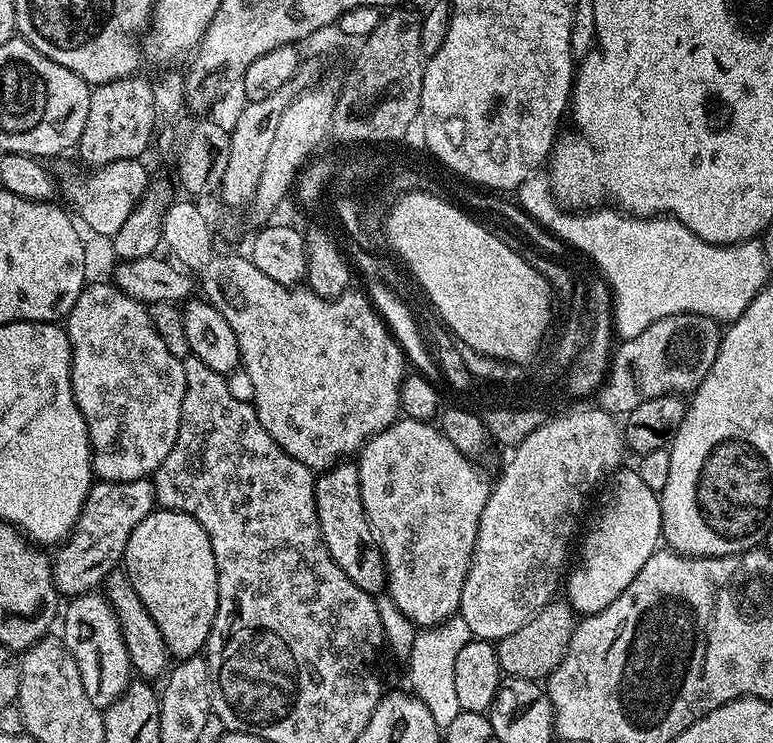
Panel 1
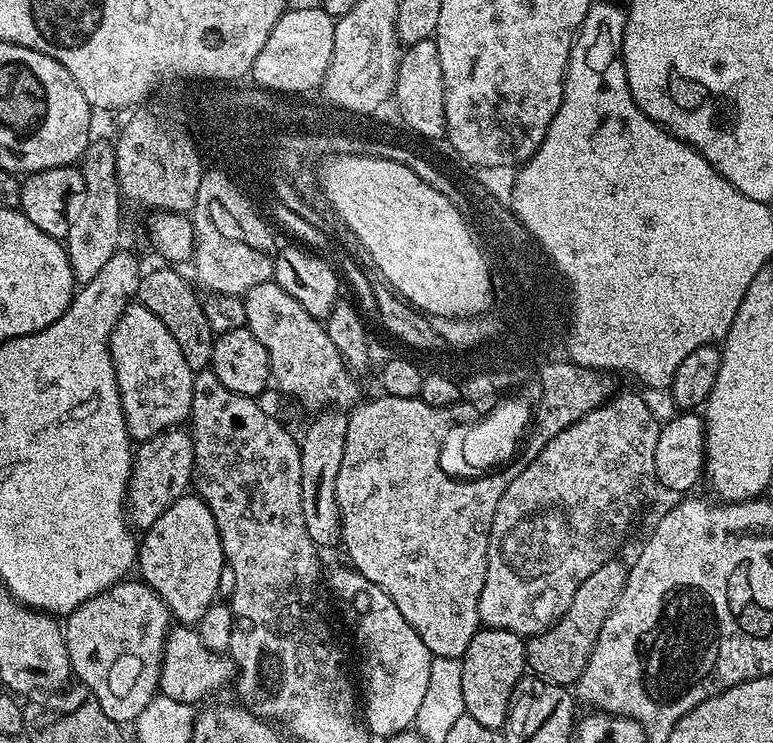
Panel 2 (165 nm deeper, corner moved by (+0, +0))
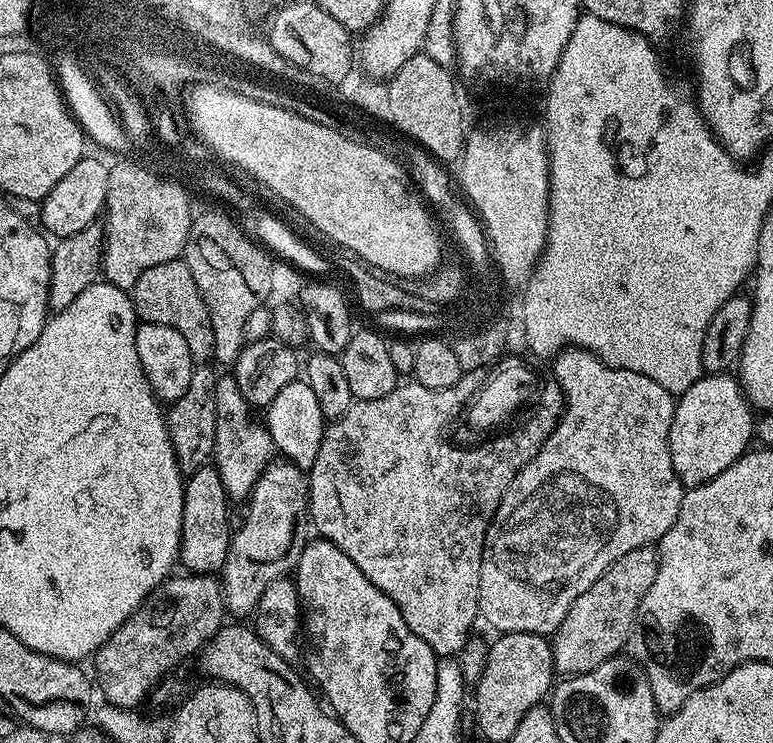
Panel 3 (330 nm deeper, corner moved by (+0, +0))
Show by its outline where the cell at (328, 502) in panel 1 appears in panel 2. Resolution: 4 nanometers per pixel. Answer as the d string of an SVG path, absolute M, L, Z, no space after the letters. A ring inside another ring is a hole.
M335 406L317 411L312 425L304 432L304 440L299 441L302 462L302 518L306 518L306 534L321 549L331 544L339 545L340 511L338 510L338 470L342 470L342 450L346 446L346 426L348 412Z

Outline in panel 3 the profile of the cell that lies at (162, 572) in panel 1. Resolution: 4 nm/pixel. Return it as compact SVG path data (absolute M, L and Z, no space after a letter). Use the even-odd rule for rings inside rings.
M205 466L194 470L184 480L184 505L182 506L182 534L180 535L180 554L178 557L181 565L185 564L187 571L192 574L216 574L224 567L224 559L228 553L230 527L228 528L228 504L230 497L222 486L222 478L215 466Z

